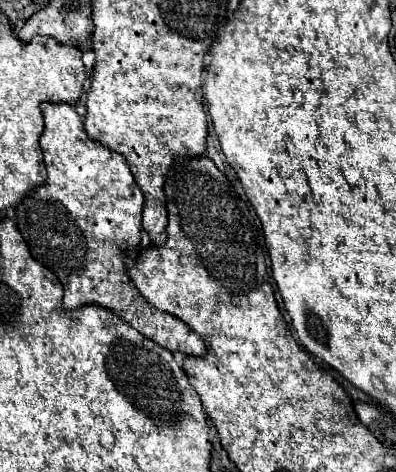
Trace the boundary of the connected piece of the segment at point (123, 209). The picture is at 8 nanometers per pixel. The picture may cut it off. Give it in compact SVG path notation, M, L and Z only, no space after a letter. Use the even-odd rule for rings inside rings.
M44 103L44 133L40 137L40 149L44 153L44 163L48 171L48 179L42 187L36 187L32 195L28 195L20 205L16 205L18 229L28 243L28 249L36 261L46 265L56 273L60 283L64 285L64 309L80 309L84 305L100 305L120 319L124 319L130 327L140 331L144 337L152 339L160 347L176 353L184 353L188 357L206 355L204 341L178 317L168 315L164 311L156 311L132 285L124 257L136 255L140 251L140 235L142 235L142 209L144 195L136 185L126 161L122 155L108 151L106 147L94 143L86 137L84 125L72 105L66 103Z

